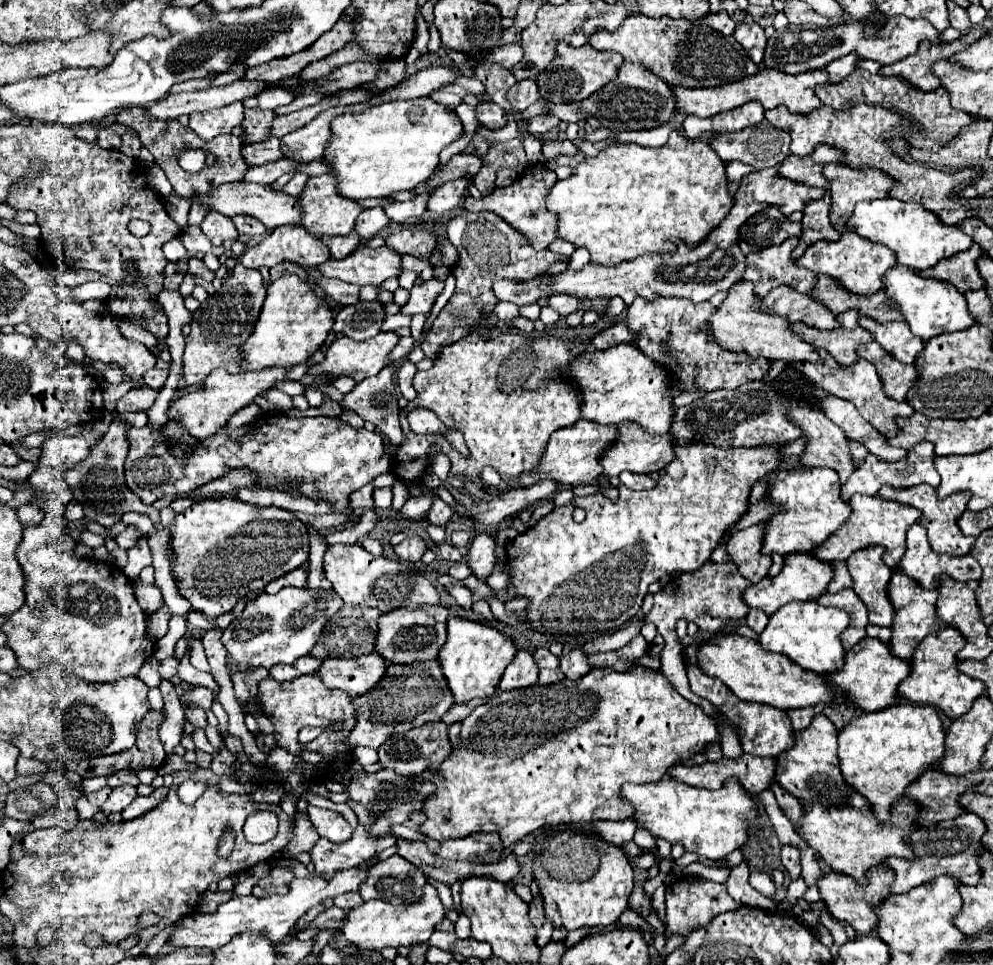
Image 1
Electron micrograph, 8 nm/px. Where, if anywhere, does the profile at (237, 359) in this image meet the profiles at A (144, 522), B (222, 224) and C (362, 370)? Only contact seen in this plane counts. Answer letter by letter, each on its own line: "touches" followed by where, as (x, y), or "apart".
A: apart
B: apart
C: apart

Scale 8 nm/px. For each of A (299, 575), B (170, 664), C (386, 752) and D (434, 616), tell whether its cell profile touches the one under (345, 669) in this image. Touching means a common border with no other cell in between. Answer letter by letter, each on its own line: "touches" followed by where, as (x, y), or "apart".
A: apart
B: apart
C: apart
D: touches (381, 656)

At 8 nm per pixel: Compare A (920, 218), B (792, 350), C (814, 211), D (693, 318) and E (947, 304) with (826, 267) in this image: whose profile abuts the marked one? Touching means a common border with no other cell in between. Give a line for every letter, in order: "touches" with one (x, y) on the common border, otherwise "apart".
A: touches (877, 242)
B: apart
C: touches (819, 240)
D: apart
E: touches (885, 272)

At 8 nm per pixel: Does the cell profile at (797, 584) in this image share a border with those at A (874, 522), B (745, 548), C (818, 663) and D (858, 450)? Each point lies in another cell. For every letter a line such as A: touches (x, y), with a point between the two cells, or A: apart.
A: touches (821, 558)
B: touches (759, 580)
C: touches (791, 602)
D: apart

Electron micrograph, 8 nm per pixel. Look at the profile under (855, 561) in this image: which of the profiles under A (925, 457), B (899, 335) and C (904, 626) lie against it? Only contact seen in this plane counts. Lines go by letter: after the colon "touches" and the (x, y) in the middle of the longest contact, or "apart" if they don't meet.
A: apart
B: apart
C: touches (889, 599)

